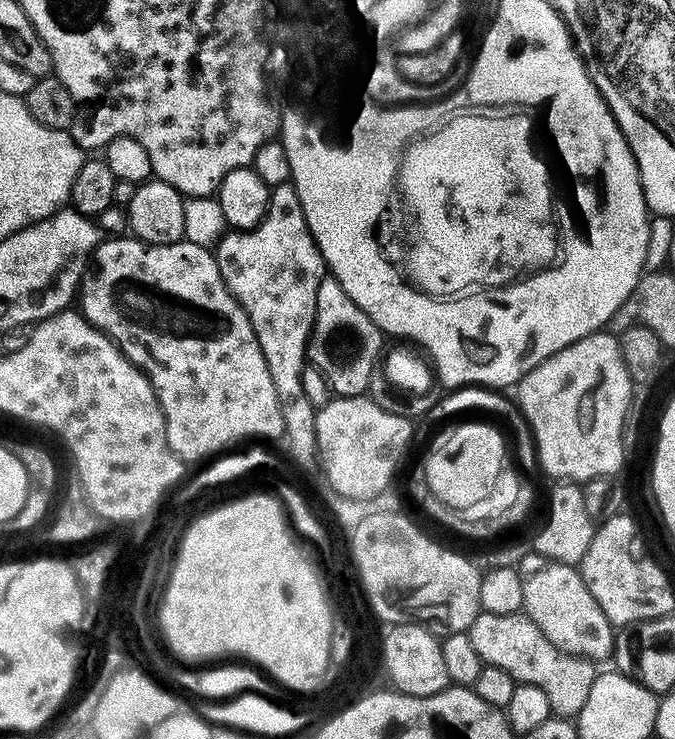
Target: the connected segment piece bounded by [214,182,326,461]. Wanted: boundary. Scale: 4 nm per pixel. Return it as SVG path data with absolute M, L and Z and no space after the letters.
M289 182L271 189L268 209L258 227L225 231L214 246L214 255L226 286L254 326L254 334L258 338L258 346L262 346L270 378L274 378L274 386L279 389L280 400L283 400L285 420L292 435L292 443L297 448L296 455L308 461L309 453L312 453L312 441L316 436L318 409L310 402L310 398L306 398L306 390L302 390L302 370L308 355L308 339L314 326L314 301L318 298L318 282L322 282L326 274L326 265L308 229L296 187Z

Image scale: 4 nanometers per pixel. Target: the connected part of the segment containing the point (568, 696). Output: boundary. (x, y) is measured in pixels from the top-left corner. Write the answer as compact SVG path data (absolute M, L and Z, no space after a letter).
M482 610L467 633L474 650L478 650L478 658L482 658L485 664L506 670L517 684L538 686L538 690L546 694L553 716L575 718L582 706L586 706L590 686L594 686L598 675L597 665L585 656L572 656L558 650L558 646L554 646L554 642L550 642L550 638L546 638L546 634L542 634L539 626L523 611L490 614Z

